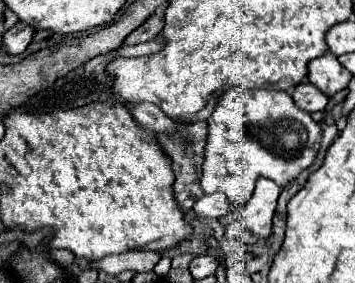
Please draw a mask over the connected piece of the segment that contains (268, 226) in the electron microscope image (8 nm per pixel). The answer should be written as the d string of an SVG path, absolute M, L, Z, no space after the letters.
M260 178L256 182L252 198L244 204L244 210L240 210L244 226L252 230L258 238L268 238L272 234L272 216L282 190L284 186L268 182L268 178Z

